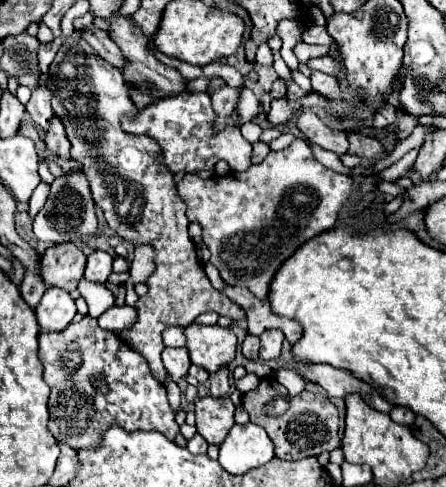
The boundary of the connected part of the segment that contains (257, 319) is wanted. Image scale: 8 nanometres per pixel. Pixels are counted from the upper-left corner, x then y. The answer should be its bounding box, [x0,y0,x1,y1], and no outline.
[223,283,299,343]

